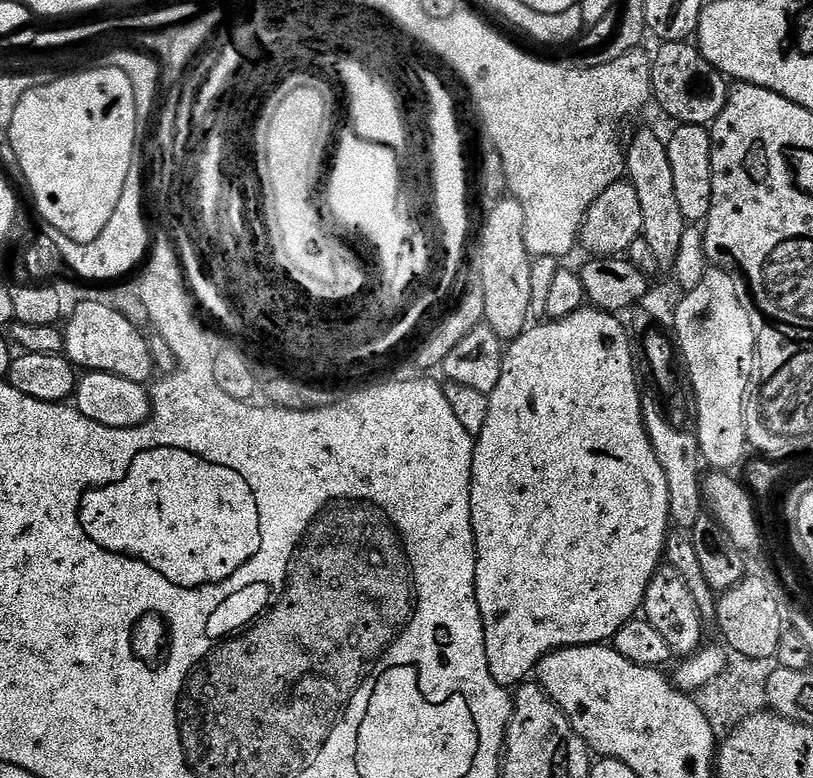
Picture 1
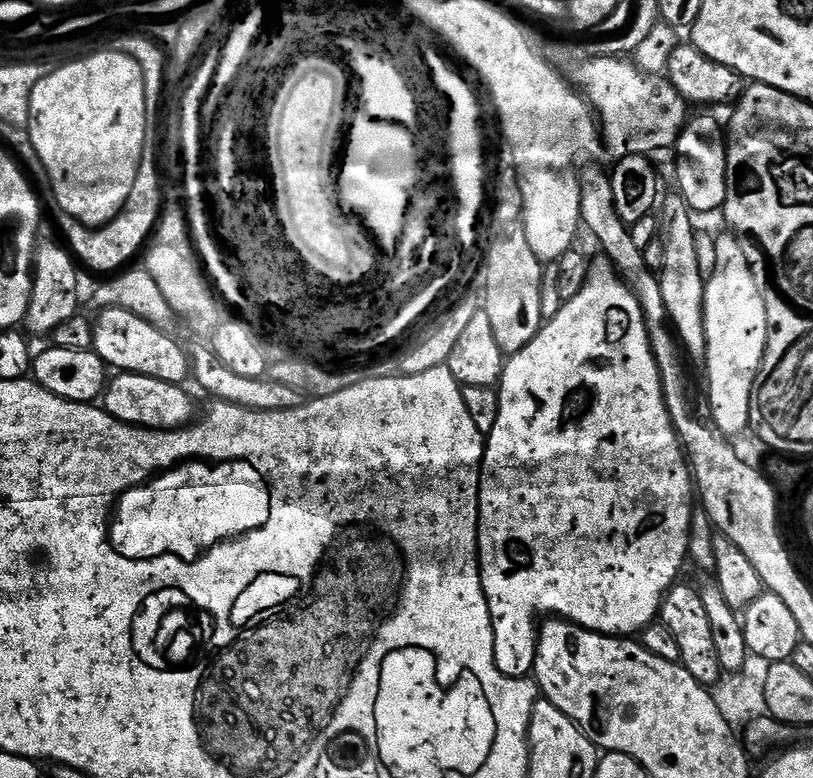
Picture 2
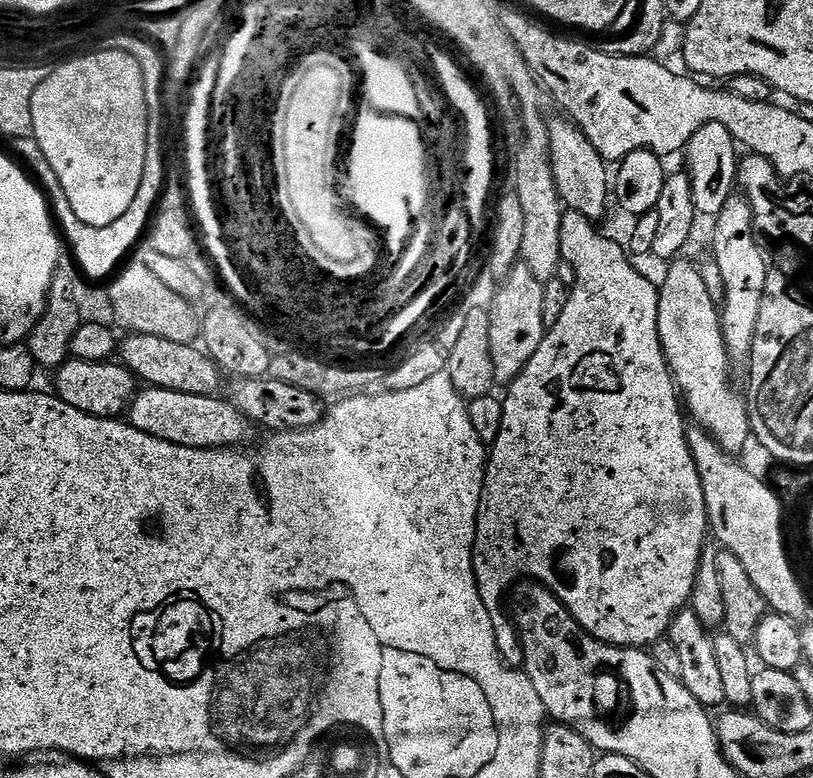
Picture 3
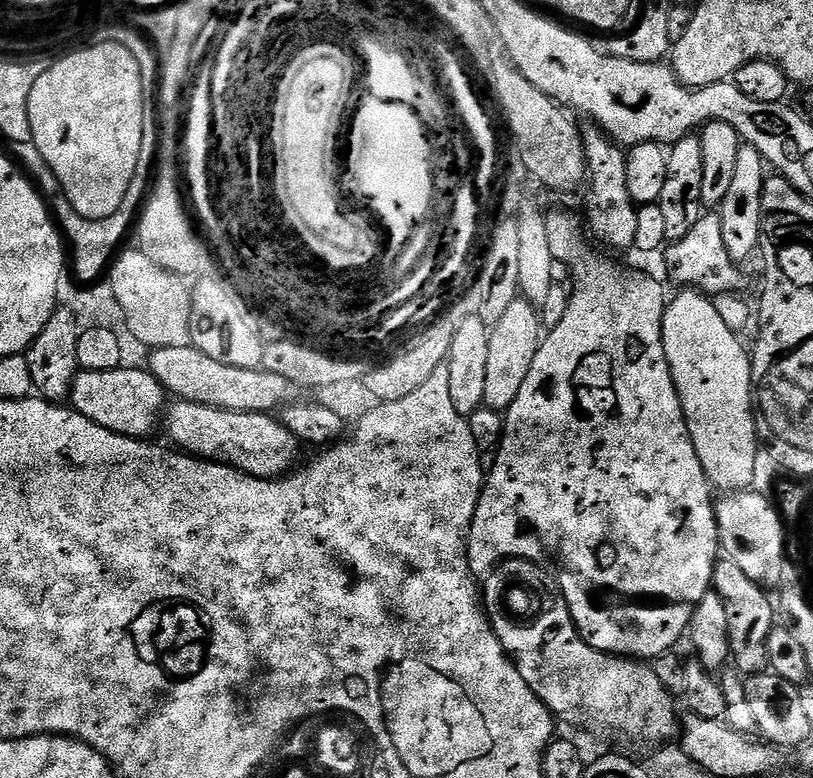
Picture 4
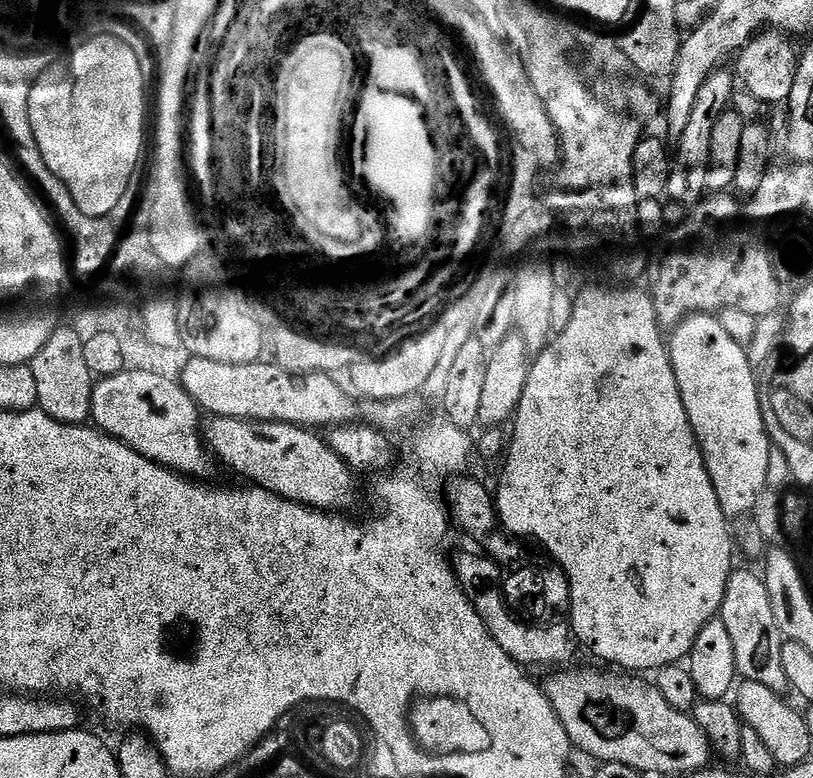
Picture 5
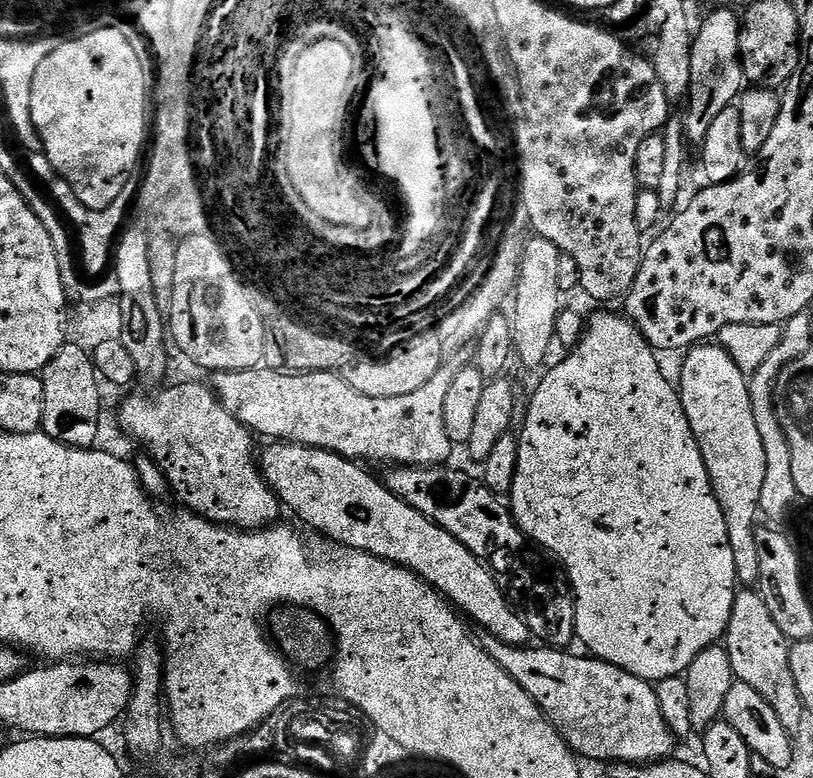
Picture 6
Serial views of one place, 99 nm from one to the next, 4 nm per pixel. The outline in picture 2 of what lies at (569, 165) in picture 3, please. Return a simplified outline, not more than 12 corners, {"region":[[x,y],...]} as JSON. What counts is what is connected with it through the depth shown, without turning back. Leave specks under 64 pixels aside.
{"region":[[580,174],[581,223],[639,299],[662,300],[617,212],[611,175]]}

